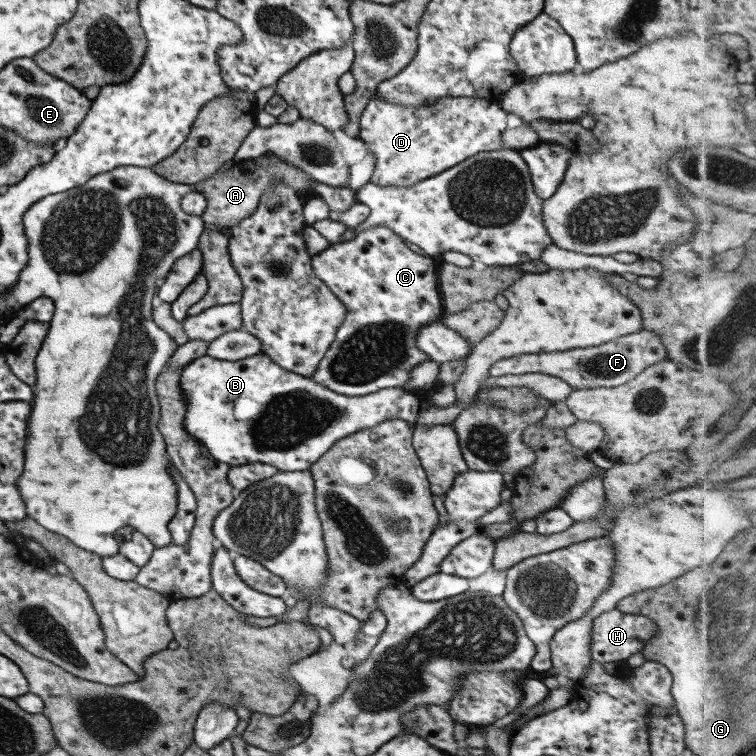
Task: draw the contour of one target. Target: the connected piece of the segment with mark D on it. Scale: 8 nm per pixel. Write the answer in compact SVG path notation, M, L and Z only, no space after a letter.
M373 96L360 115L359 136L365 147L375 157L375 167L369 182L378 186L414 186L435 174L440 174L459 162L480 152L490 152L505 148L501 136L506 130L506 111L498 101L476 97L441 98L433 104L423 106L402 106L390 104Z

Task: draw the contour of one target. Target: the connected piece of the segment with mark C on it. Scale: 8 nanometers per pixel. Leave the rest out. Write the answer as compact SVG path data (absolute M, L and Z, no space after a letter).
M375 226L374 228L367 228L362 232L354 231L352 236L348 237L347 240L343 240L338 244L331 244L328 249L320 252L318 255L314 255L312 257L312 269L316 277L340 299L340 302L344 303L345 308L348 310L348 314L346 314L342 326L338 328L335 339L332 341L330 348L326 351L324 358L320 361L315 374L308 377L312 377L316 384L320 384L320 386L324 386L324 388L328 388L328 390L332 390L332 392L336 392L336 394L344 394L344 396L352 397L366 396L366 394L373 394L378 390L402 387L402 385L408 383L408 381L411 380L411 372L413 372L421 362L430 359L417 345L418 331L420 331L424 325L428 325L428 323L439 321L444 312L441 294L439 293L437 271L436 268L434 268L433 260L426 254L410 250L404 243L403 238L398 236L393 230L385 226Z

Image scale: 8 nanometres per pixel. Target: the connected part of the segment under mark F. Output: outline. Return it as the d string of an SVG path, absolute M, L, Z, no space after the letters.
M642 329L600 346L575 348L564 352L519 354L496 361L490 367L489 374L491 377L528 373L548 374L561 378L569 386L572 386L573 390L621 386L630 382L649 366L667 359L667 351L660 341L660 335L659 332Z

